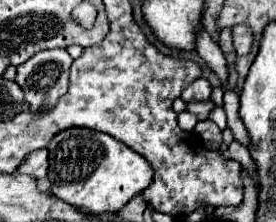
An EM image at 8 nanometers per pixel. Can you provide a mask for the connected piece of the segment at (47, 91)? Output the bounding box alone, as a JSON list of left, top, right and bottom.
[16,49,72,113]

